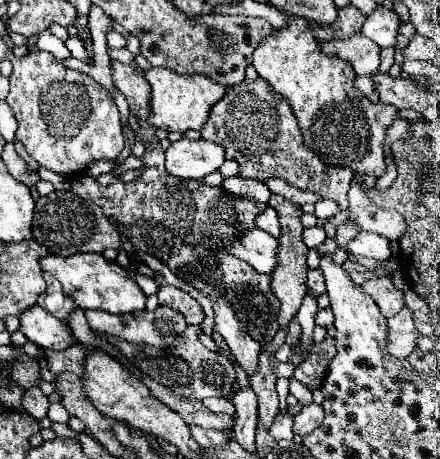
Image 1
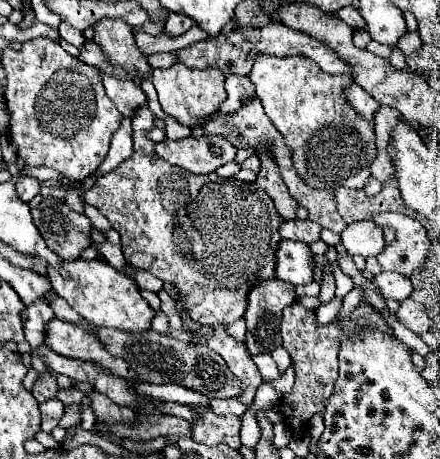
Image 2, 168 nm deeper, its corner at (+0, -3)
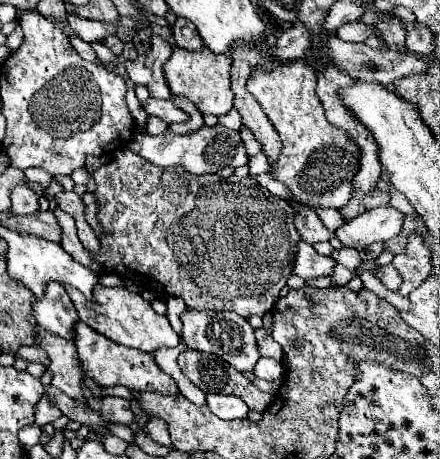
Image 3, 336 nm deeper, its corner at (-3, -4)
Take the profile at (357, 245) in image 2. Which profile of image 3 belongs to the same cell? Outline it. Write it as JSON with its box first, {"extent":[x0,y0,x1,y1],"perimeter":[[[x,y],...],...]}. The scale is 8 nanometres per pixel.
{"extent":[336,205,404,247],"perimeter":[[[386,205],[366,211],[364,215],[352,219],[350,223],[344,223],[336,237],[342,241],[344,247],[352,245],[372,245],[374,241],[388,241],[396,237],[402,229],[404,213],[398,209]]]}

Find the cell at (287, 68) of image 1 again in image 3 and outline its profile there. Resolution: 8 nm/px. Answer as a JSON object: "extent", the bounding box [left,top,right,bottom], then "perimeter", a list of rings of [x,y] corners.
{"extent":[246,61,360,209],"perimeter":[[[286,61],[272,73],[256,73],[254,69],[246,83],[282,141],[282,151],[276,165],[272,165],[272,177],[282,181],[300,205],[340,209],[350,201],[352,177],[360,169],[360,149],[346,133],[328,125],[314,87],[316,73],[304,61]]]}

